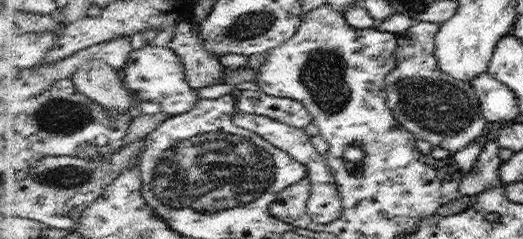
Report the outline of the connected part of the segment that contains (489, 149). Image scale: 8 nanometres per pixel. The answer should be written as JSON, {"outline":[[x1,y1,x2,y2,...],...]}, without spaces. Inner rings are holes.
{"outline":[[495,141,483,143,472,172,467,172,457,186,459,196,476,196,478,192,502,186,498,176,501,164,501,160,497,157,499,147]]}

